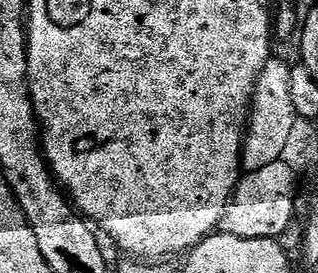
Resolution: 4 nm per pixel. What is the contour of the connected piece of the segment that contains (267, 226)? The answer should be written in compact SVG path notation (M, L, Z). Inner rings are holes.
M280 161L268 164L268 168L251 170L239 181L226 215L222 217L221 229L232 236L244 236L244 240L283 237L282 233L294 218L294 201L298 198L299 175L288 164Z

